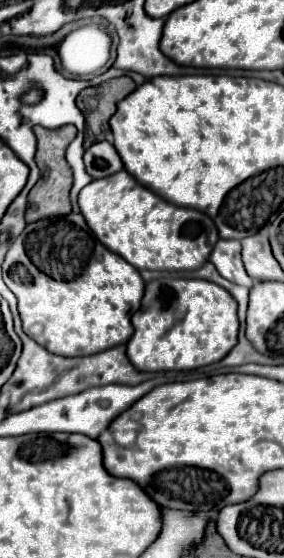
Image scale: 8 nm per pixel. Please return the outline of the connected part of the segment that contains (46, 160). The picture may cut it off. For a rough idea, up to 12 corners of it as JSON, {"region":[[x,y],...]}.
{"region":[[35,125],[41,179],[29,191],[27,223],[71,213],[65,149],[77,127]]}

